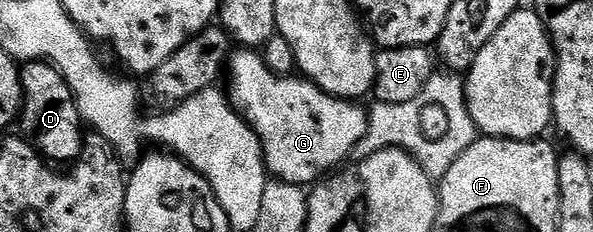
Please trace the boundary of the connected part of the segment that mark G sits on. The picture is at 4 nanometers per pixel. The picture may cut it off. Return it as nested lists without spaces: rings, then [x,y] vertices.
[[[247,47],[237,48],[229,56],[226,81],[227,77],[226,96],[258,135],[265,166],[275,180],[305,187],[319,182],[329,171],[349,160],[348,153],[350,157],[350,150],[368,130],[369,110],[360,106],[363,104],[331,97],[300,75],[280,77],[266,67],[259,52]]]

